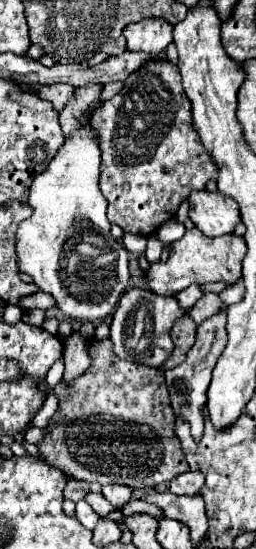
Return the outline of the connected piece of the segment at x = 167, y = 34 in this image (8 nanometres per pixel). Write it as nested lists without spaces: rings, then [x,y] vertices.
[[[143,19],[125,27],[123,35],[127,39],[129,51],[161,53],[173,41],[173,25],[165,19]]]

